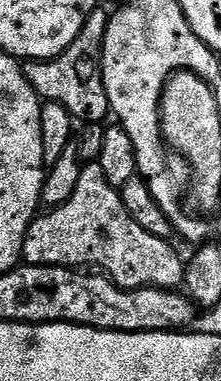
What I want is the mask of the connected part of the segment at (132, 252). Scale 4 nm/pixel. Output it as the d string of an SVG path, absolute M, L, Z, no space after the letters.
M99 162L84 165L70 199L44 213L37 214L24 232L22 259L25 264L99 269L128 291L139 287L157 287L163 291L183 288L185 260L180 259L169 240L146 233L146 229L126 213L119 190L106 181L106 173L102 173Z

